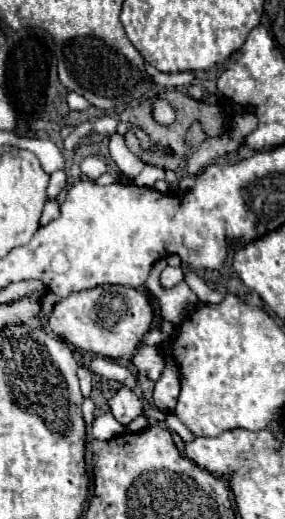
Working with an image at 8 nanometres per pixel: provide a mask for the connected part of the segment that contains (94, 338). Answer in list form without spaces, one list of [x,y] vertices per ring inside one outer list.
[[[106,284],[106,286],[70,292],[64,300],[56,302],[56,306],[50,312],[48,324],[54,334],[58,334],[64,342],[72,344],[74,348],[86,350],[94,356],[108,356],[114,360],[130,360],[132,354],[136,354],[142,336],[152,328],[152,308],[150,308],[146,296],[142,292],[138,292],[136,288],[126,288],[120,284],[114,284],[114,286]]]

